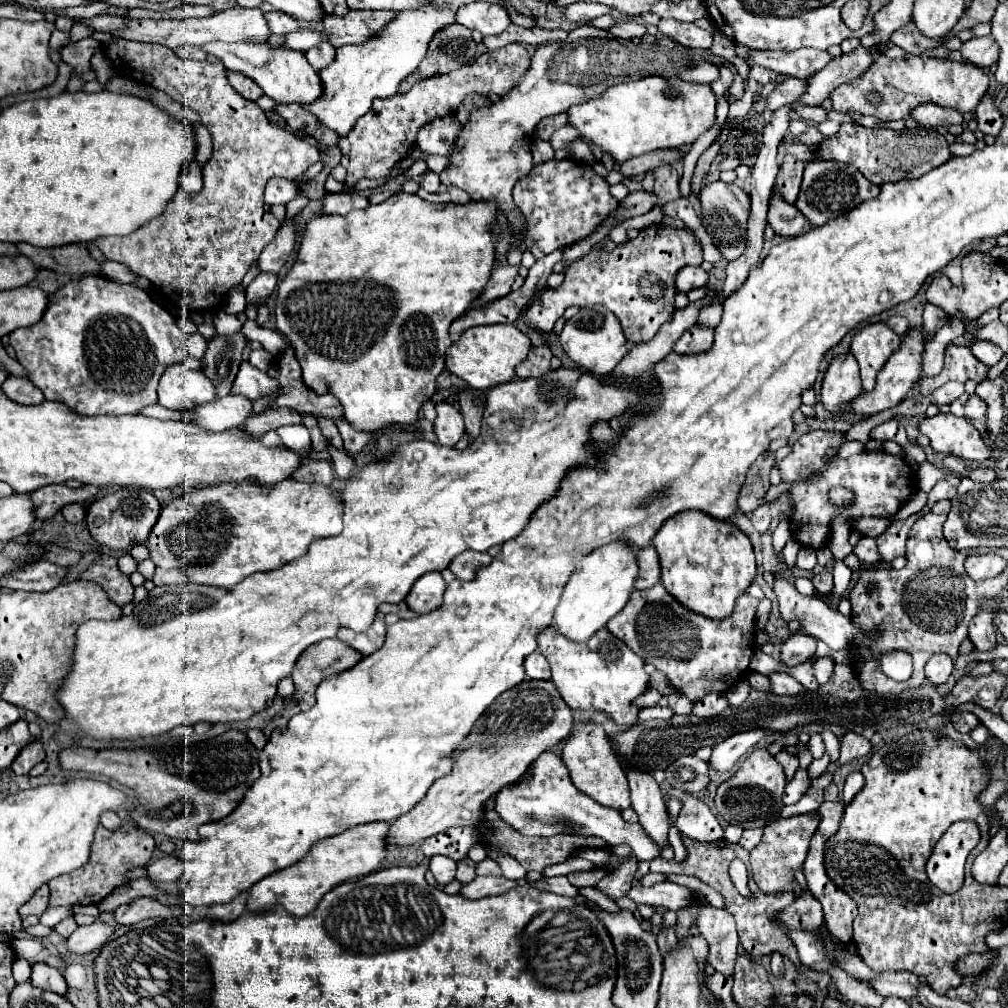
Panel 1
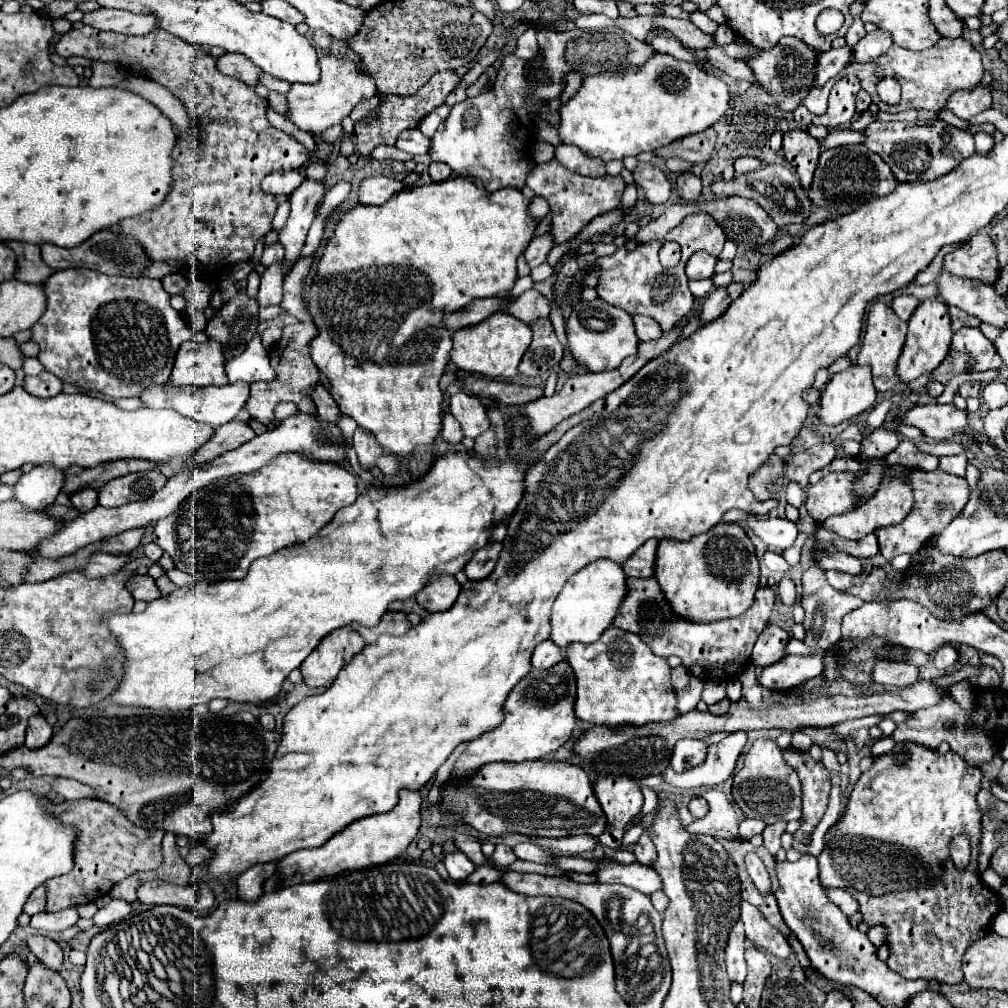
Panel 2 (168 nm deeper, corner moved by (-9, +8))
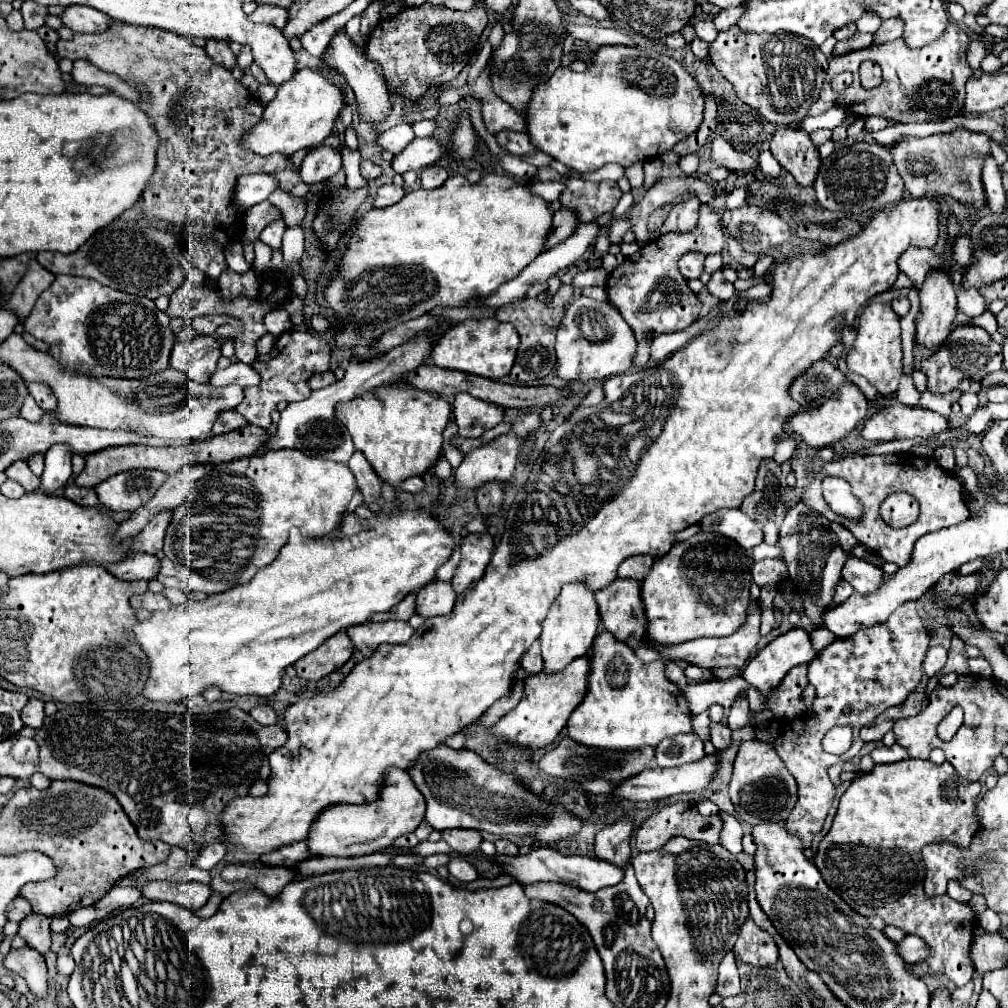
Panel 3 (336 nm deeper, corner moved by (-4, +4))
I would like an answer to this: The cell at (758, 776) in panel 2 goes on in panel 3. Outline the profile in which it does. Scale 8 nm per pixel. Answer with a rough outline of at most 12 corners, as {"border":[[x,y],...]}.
{"border":[[744,741],[730,799],[748,825],[784,823],[796,781],[772,745]]}

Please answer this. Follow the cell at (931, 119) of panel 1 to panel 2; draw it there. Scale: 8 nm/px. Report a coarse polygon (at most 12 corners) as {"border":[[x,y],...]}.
{"border":[[991,87],[955,91],[947,101],[961,119],[993,103]]}

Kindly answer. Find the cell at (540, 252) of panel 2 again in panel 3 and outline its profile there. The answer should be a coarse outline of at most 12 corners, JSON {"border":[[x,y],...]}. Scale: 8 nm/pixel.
{"border":[[558,209],[544,251],[566,241],[576,231],[576,217]]}

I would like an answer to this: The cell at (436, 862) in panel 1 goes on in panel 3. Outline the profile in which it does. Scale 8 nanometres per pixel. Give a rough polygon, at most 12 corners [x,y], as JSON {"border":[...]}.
{"border":[[452,859],[448,873],[462,883],[478,879],[476,869],[464,859]]}

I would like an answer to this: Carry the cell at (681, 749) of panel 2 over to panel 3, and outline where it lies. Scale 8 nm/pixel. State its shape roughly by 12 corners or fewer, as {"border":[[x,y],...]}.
{"border":[[696,733],[662,739],[656,747],[660,767],[698,761],[704,743]]}

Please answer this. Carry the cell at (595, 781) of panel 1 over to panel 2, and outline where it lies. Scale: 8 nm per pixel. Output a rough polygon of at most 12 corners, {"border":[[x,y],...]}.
{"border":[[623,775],[603,777],[595,797],[607,817],[599,841],[621,847],[643,793]]}

